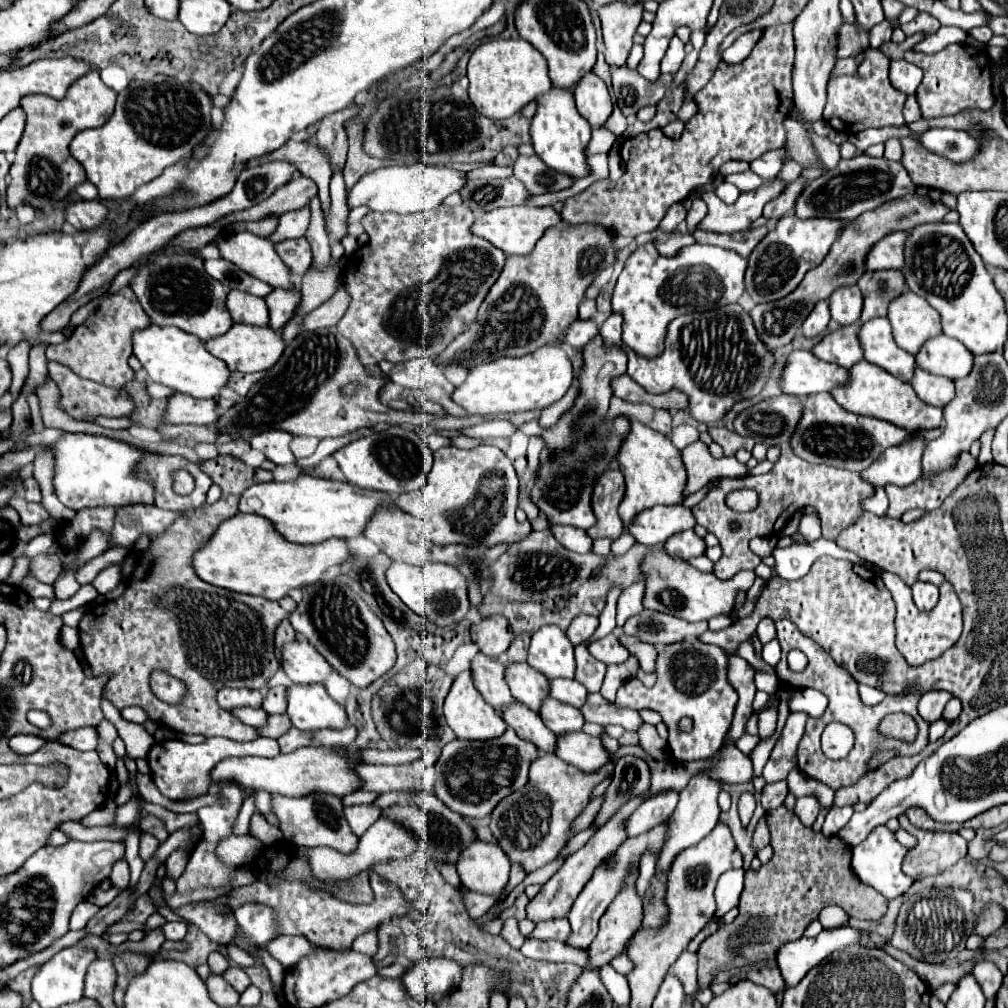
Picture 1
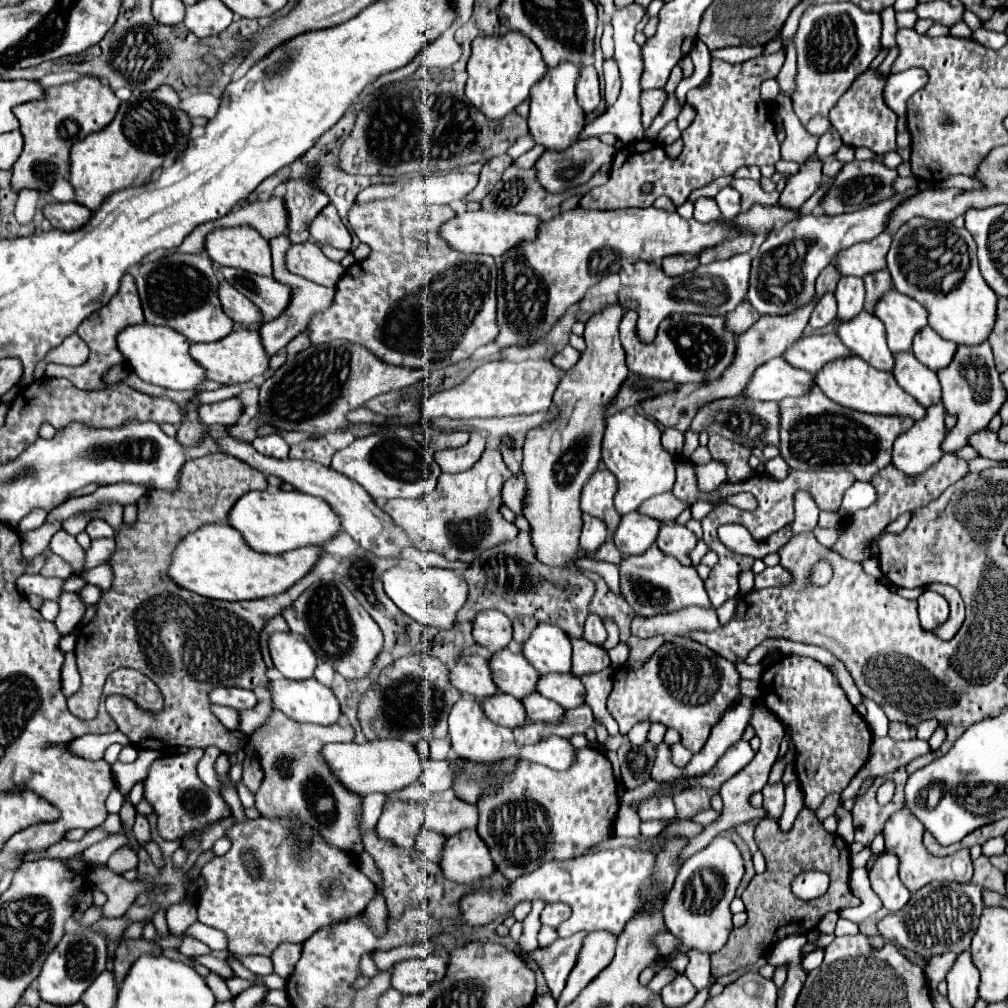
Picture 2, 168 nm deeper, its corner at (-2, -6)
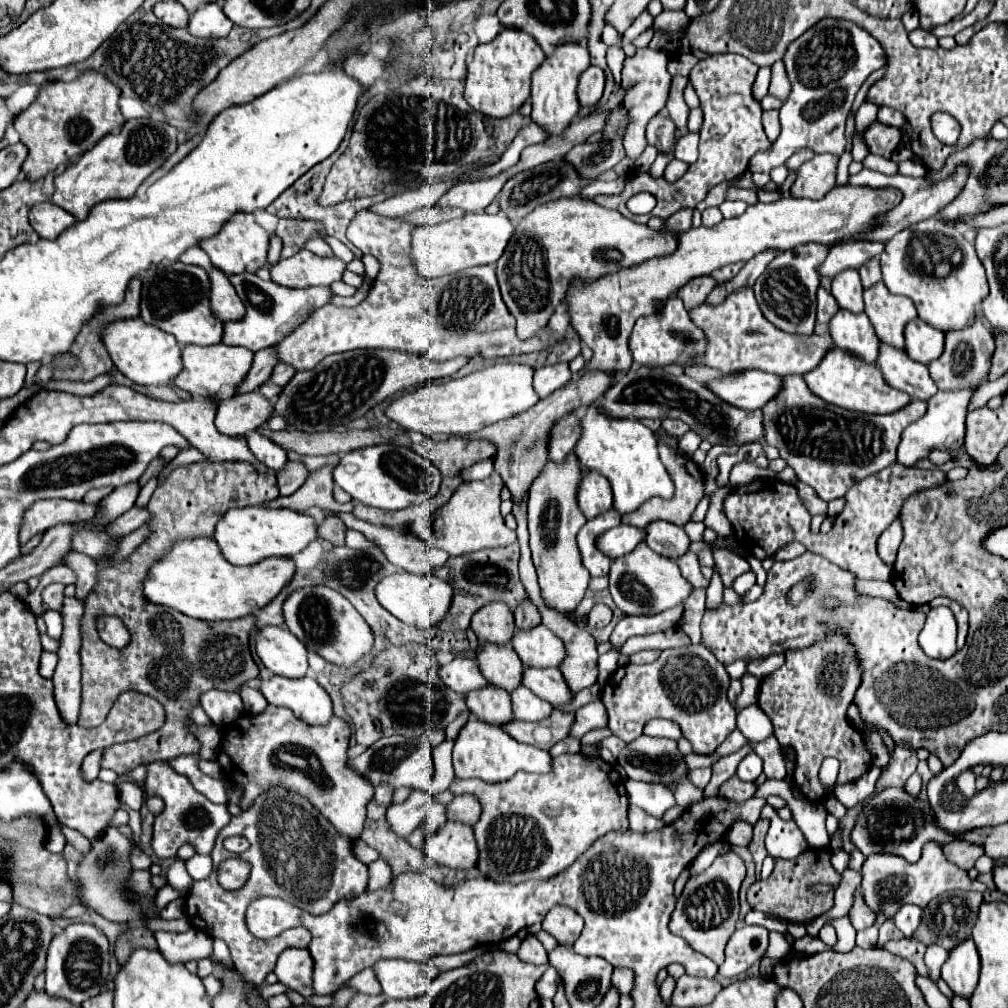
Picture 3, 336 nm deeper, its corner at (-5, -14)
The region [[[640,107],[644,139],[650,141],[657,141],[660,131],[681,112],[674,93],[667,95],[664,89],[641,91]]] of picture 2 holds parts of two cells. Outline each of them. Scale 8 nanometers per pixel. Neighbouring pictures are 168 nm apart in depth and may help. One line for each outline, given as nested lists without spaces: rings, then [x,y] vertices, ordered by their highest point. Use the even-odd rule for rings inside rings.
[[[655,89],[652,91],[641,91],[640,107],[641,107],[641,124],[647,129],[655,120],[662,107],[665,106],[667,93],[664,89]]]
[[[674,93],[667,95],[665,106],[662,107],[661,112],[659,112],[655,120],[652,121],[649,128],[645,129],[644,139],[657,141],[660,131],[662,131],[671,120],[677,119],[680,112],[681,107],[679,107]]]

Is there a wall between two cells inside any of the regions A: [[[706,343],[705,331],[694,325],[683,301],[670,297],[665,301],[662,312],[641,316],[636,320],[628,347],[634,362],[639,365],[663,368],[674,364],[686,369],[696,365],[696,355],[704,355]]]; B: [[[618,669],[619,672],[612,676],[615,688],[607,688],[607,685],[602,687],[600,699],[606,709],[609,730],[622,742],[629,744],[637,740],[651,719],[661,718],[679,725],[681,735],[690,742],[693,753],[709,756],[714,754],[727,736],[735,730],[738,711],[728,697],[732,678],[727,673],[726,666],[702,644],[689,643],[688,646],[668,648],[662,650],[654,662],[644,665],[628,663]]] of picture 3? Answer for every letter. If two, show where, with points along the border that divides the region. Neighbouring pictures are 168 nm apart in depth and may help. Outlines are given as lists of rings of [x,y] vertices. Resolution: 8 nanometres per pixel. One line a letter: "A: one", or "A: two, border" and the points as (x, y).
A: one
B: one

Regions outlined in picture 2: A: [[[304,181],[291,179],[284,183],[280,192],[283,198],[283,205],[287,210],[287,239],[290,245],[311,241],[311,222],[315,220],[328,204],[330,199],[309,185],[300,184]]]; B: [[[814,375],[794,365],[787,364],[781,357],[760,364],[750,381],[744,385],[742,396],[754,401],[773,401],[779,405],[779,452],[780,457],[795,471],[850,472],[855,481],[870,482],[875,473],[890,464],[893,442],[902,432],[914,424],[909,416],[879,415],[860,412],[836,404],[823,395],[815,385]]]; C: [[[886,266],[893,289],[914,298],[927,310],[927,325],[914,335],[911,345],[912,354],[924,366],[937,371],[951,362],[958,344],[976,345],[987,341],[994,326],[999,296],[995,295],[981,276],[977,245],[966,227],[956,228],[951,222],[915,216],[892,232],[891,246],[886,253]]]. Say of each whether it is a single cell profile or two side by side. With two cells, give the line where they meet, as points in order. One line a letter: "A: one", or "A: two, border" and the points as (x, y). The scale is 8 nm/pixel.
A: one
B: two, border (814, 385), (801, 395), (789, 396), (777, 403)
C: two, border (927, 325), (939, 335), (957, 344)

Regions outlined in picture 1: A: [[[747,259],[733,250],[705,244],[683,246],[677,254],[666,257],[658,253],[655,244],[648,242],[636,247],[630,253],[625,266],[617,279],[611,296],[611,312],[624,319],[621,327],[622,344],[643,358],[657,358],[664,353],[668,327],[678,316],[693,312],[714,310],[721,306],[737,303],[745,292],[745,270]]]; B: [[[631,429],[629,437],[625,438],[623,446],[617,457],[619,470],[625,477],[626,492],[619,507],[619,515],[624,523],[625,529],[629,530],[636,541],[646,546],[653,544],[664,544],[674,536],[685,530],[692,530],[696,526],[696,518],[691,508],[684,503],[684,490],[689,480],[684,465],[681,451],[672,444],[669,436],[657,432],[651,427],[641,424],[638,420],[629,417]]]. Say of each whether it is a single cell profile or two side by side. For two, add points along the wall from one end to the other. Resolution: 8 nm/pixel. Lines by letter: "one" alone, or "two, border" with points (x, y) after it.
A: one
B: two, border (682, 504), (659, 504), (644, 509), (631, 522), (628, 529)

